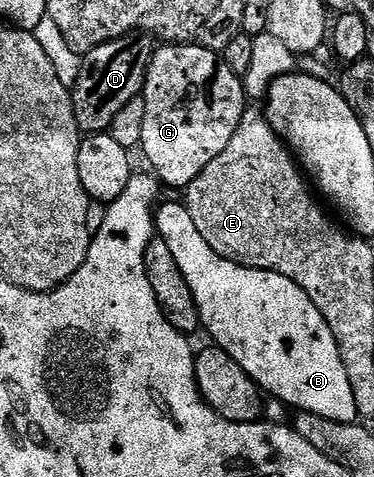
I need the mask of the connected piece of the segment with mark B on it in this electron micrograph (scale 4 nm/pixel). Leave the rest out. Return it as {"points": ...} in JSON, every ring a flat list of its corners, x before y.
{"points":[[168,202,163,206,164,203,154,214,156,234,166,240,174,260,178,260,182,276,186,276,186,284,190,284,190,292,194,292,201,327,205,331,208,329,211,341,225,350,256,381,265,395,285,402,293,411,322,416,326,420,357,421,354,391,346,377,336,337,334,332,330,332,330,324,326,324,322,312,314,308,314,300,310,300,310,296,306,296,306,292,302,292,294,280,286,280,286,276,278,272,239,266,237,262,218,256,218,252,214,252,214,248,202,240,202,232,194,228,187,205]]}

